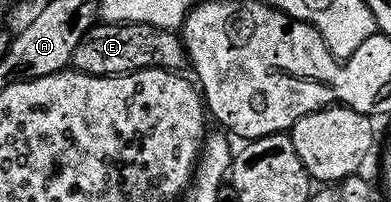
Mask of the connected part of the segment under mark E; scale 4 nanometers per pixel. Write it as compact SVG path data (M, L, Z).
M98 21L94 23L90 31L83 33L83 41L75 45L73 54L72 70L82 71L88 75L128 75L130 71L139 69L167 69L168 71L180 72L181 66L186 66L187 56L185 42L181 40L176 30L147 25L146 23L107 23Z

